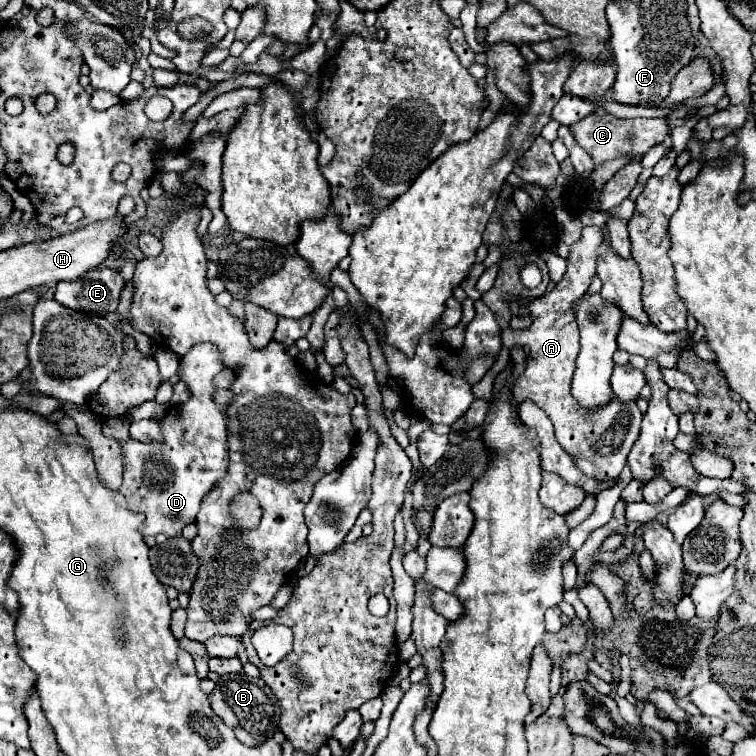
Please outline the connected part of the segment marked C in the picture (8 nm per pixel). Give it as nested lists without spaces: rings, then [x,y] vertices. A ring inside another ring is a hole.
[[[590,113],[584,119],[570,125],[570,131],[578,141],[578,145],[590,153],[594,165],[600,165],[620,155],[632,155],[632,161],[640,161],[642,155],[646,155],[654,145],[660,145],[664,141],[664,137],[670,133],[670,127],[666,119],[618,119],[610,113],[606,115]]]

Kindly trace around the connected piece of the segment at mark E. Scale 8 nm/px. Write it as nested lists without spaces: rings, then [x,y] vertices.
[[[100,267],[84,273],[84,277],[78,277],[76,281],[58,283],[54,299],[74,311],[106,317],[116,311],[122,289],[124,281],[120,273]]]

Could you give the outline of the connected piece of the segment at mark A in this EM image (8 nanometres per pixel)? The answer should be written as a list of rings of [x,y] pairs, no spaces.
[[[584,227],[580,241],[570,245],[570,253],[566,257],[568,267],[564,277],[556,283],[556,287],[550,293],[528,303],[526,309],[530,311],[532,325],[524,331],[503,330],[502,342],[509,350],[514,346],[530,347],[526,367],[512,387],[516,403],[532,401],[542,411],[546,411],[554,425],[556,441],[570,455],[570,459],[574,459],[576,467],[580,467],[580,471],[592,479],[606,481],[616,479],[622,467],[626,465],[626,457],[640,433],[642,413],[636,403],[620,403],[618,399],[612,399],[608,407],[600,407],[600,411],[592,411],[592,415],[588,415],[588,411],[580,411],[580,403],[576,403],[576,399],[570,393],[574,361],[580,349],[580,335],[572,305],[578,297],[582,297],[588,291],[588,285],[596,275],[598,247],[600,227]]]

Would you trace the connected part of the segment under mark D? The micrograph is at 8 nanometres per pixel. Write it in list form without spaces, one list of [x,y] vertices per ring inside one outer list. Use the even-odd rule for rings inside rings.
[[[212,343],[194,345],[180,359],[178,369],[178,377],[188,387],[194,387],[194,391],[186,403],[170,407],[160,421],[162,443],[142,443],[136,439],[120,441],[124,449],[124,481],[120,485],[120,493],[126,497],[132,513],[146,515],[140,525],[142,535],[182,535],[182,529],[196,521],[204,495],[224,477],[228,469],[226,413],[224,407],[212,401],[212,379],[220,371],[220,351]]]

